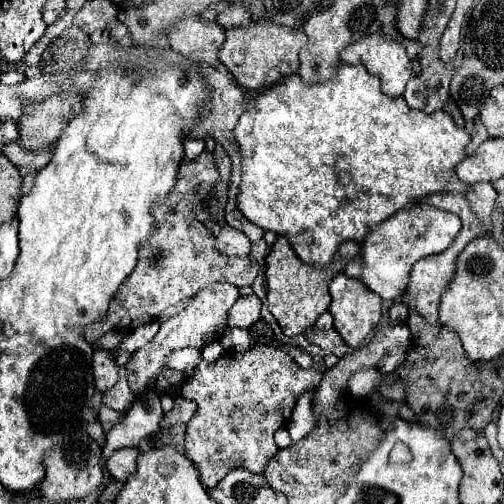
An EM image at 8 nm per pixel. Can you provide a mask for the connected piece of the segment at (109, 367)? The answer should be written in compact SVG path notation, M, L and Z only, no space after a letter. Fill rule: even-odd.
M95 350L93 354L93 378L95 386L101 392L107 392L117 382L117 366L113 362L111 352L107 350Z

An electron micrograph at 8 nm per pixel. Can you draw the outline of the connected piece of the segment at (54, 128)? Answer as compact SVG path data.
M61 92L47 98L41 104L27 104L19 120L17 144L27 150L49 148L61 134L61 130L81 110L83 96L77 92Z

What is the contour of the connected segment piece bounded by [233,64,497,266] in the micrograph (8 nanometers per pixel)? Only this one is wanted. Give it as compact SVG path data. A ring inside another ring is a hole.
M341 64L333 78L319 84L305 84L299 76L291 76L291 80L283 80L283 84L259 90L253 98L255 104L247 106L247 112L243 112L233 132L243 166L237 208L255 226L287 236L305 264L323 266L331 262L341 242L363 242L371 228L385 222L403 206L433 192L467 194L479 220L491 226L491 210L497 198L493 184L463 184L455 174L455 164L461 162L461 156L465 156L465 152L473 154L475 148L489 138L481 122L473 126L469 136L469 132L457 128L443 110L431 116L421 110L411 110L403 98L385 96L379 88L379 78L369 74L363 64Z

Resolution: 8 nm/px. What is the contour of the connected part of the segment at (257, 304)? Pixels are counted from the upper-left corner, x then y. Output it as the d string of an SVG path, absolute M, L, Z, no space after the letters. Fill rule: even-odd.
M251 294L245 298L239 298L229 312L229 328L251 328L259 318L261 310L261 300Z

